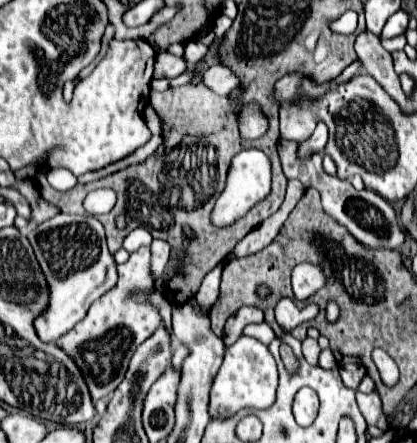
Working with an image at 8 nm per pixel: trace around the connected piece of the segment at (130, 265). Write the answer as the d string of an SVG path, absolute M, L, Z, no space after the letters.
M140 247L130 255L130 259L118 265L118 283L92 303L88 315L74 325L66 335L56 339L56 345L78 365L92 401L108 397L116 385L124 379L130 357L136 347L146 341L162 323L154 307L142 305L140 301L130 301L130 289L152 289L154 277L150 273L150 247Z

